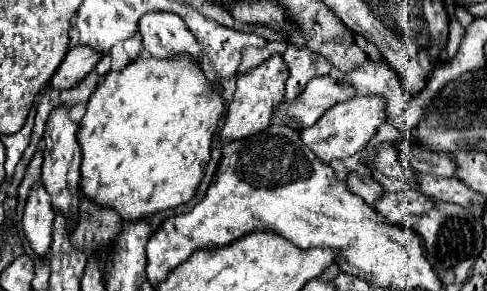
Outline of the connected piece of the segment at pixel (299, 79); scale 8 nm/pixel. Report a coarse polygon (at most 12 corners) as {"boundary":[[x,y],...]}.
{"boundary":[[289,46],[287,100],[295,100],[307,82],[333,68],[309,48]]}

